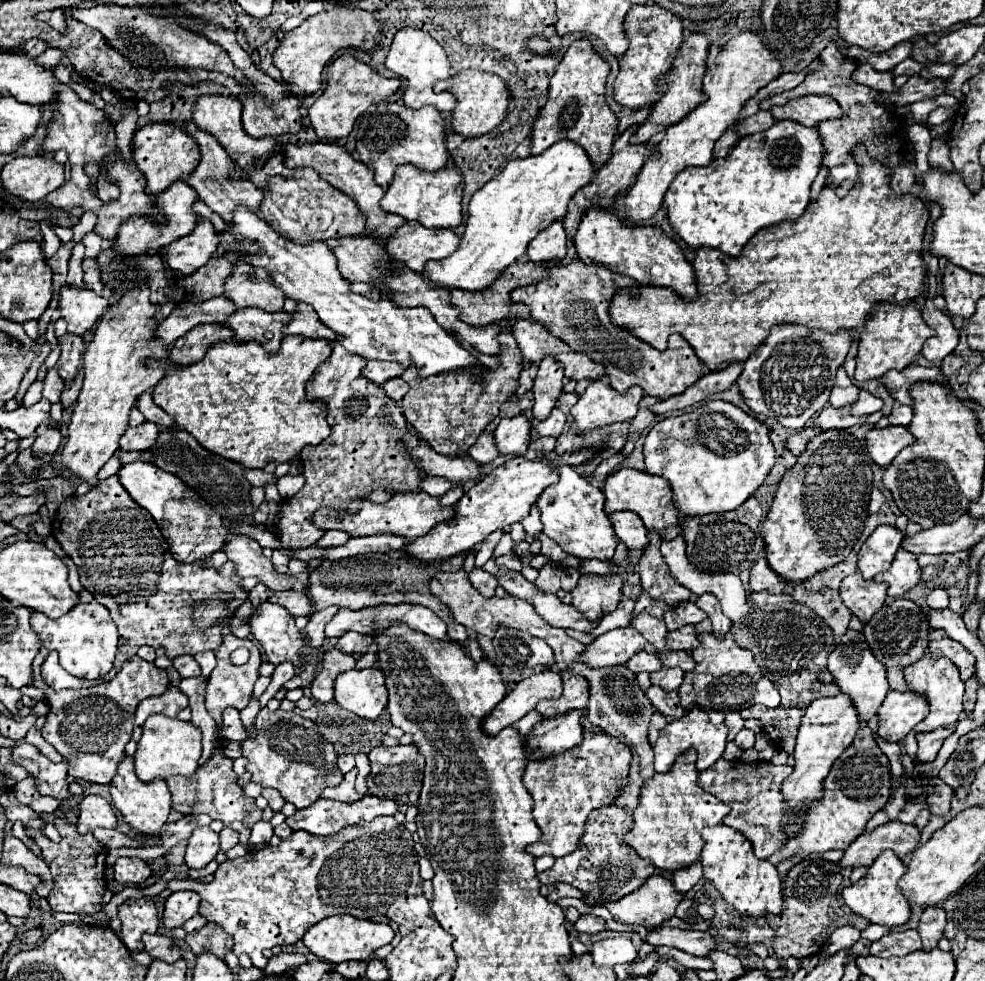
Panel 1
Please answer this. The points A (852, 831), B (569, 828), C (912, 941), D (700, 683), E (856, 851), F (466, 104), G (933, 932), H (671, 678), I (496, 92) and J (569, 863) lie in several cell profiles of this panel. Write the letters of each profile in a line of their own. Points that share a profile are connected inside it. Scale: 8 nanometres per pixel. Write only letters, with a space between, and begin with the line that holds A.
A
B
C
D
E
F I
G
H
J

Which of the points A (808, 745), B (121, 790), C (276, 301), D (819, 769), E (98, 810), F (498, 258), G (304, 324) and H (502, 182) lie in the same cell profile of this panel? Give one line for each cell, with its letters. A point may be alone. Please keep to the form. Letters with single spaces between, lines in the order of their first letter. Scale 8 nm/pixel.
A D
B
C
E
F H
G

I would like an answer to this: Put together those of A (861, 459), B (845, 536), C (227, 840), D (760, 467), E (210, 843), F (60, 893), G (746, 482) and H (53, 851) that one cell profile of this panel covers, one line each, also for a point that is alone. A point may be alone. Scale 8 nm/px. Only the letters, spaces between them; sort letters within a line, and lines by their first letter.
A B
C
D G
E
F H

